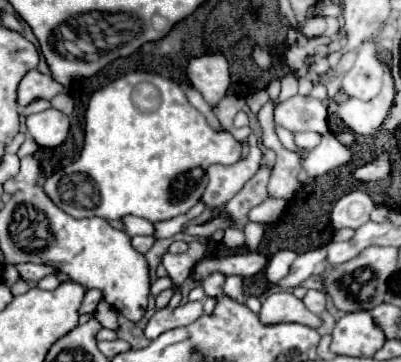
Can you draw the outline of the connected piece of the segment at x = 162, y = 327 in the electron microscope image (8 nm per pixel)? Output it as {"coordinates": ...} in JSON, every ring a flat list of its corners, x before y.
{"coordinates":[[200,302,200,308,192,308,192,314,188,314,188,310,185,308,165,306,165,308,157,310,155,316,147,322,147,326,143,330,145,332,145,338,147,340,155,340,159,334,163,334,163,332,167,332,171,328,191,324,193,320,197,320,204,313,202,302]]}

